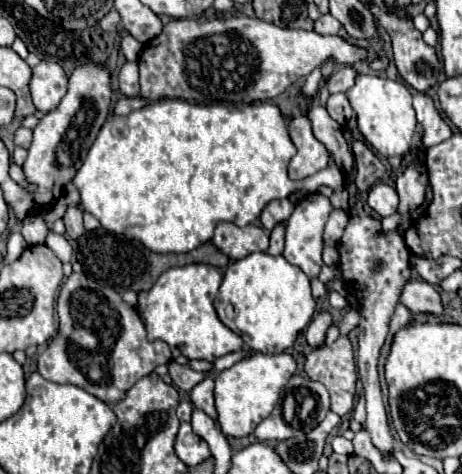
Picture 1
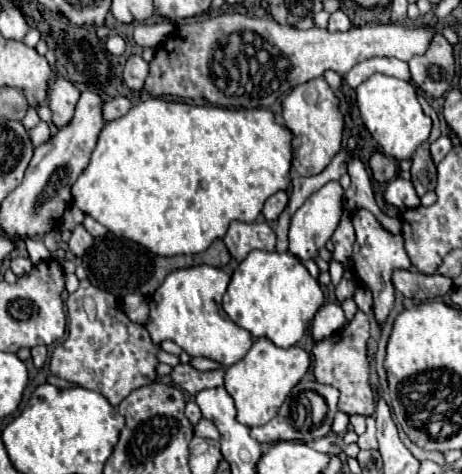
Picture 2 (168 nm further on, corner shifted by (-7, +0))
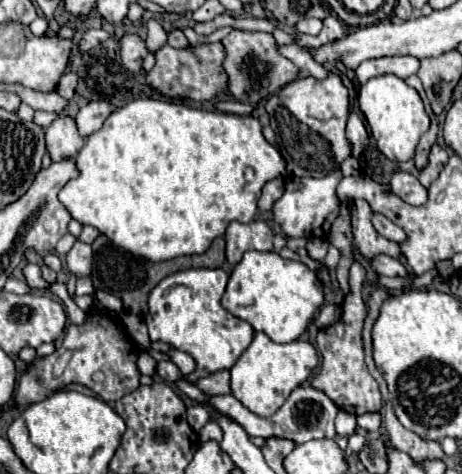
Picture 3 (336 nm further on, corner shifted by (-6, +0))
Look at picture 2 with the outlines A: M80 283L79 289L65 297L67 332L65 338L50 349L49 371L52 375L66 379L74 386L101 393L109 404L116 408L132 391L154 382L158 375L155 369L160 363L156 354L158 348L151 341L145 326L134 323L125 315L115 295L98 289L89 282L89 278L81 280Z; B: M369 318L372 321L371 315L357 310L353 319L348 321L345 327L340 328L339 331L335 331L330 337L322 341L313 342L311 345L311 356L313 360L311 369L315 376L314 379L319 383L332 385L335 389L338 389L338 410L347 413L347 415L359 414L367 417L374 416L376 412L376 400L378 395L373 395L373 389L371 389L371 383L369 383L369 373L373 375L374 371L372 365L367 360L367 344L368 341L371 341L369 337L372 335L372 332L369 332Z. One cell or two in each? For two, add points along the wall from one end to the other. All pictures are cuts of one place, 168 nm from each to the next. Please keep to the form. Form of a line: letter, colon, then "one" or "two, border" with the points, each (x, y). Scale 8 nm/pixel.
A: one
B: one

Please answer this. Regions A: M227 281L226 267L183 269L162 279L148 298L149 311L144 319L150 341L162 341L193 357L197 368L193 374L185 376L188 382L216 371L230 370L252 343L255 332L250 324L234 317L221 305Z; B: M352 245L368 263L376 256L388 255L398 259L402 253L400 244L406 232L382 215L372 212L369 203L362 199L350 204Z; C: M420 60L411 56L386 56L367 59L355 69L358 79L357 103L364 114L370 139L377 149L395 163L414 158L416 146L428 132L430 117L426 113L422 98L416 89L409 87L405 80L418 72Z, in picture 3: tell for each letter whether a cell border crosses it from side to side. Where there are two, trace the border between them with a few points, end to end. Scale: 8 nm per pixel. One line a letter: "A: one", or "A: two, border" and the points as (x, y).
A: one
B: two, border (372, 212), (370, 214), (370, 221), (373, 228), (379, 234), (399, 244)
C: two, border (404, 80), (395, 74), (386, 73), (373, 76), (364, 84), (358, 86)

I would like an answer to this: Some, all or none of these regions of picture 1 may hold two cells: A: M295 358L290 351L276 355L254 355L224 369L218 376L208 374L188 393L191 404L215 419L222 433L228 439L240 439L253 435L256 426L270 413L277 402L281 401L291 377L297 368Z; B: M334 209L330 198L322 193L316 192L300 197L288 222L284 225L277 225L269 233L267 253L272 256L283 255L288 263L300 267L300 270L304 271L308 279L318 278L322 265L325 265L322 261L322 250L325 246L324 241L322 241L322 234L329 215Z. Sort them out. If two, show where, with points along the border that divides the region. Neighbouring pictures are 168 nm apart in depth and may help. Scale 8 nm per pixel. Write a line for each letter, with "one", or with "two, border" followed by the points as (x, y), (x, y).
A: two, border (215, 376), (213, 398), (216, 420)
B: two, border (284, 225), (284, 240), (283, 254)

